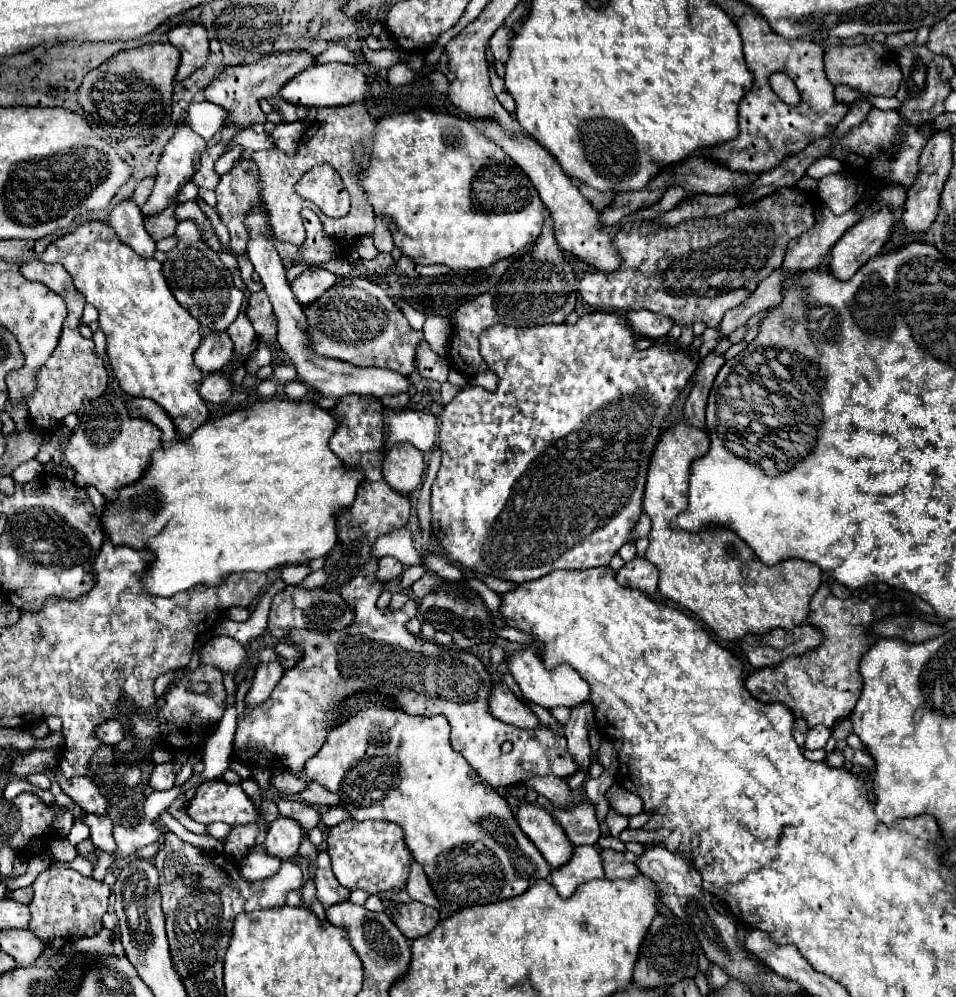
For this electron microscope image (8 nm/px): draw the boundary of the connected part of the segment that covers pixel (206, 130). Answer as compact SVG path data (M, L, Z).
M211 102L191 104L191 108L187 112L189 112L189 116L185 118L185 122L191 124L191 128L199 136L203 136L205 142L213 140L213 136L229 122L229 112L225 112L225 108L219 108Z

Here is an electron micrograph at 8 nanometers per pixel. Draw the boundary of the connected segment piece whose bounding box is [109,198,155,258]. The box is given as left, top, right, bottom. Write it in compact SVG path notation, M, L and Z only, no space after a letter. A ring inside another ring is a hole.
M127 198L123 202L119 202L111 214L109 214L109 222L115 228L119 240L127 246L131 246L139 256L143 258L151 258L155 252L155 242L153 238L147 234L143 222L145 216L139 210L139 206Z

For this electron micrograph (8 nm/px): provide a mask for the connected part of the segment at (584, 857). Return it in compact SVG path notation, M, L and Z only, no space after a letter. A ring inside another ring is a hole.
M575 846L569 862L551 870L551 884L555 886L555 890L559 892L561 898L569 898L577 890L577 886L581 886L593 878L603 878L603 866L601 866L599 852L595 846Z

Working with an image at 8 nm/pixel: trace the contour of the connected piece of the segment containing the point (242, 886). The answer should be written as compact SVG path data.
M173 832L163 834L163 846L155 854L155 868L159 870L159 892L163 900L163 914L167 922L167 936L171 946L171 956L175 960L175 970L179 976L187 976L189 972L199 972L199 968L207 968L207 964L215 964L215 960L221 960L225 956L225 950L229 946L233 920L239 912L253 912L253 910L267 910L267 908L283 908L287 902L287 894L293 890L299 890L303 886L303 870L295 862L281 863L277 874L259 882L249 882L241 876L241 870L233 858L221 860L221 856L213 856L211 852L205 852L203 848L197 848L193 844L183 842Z

